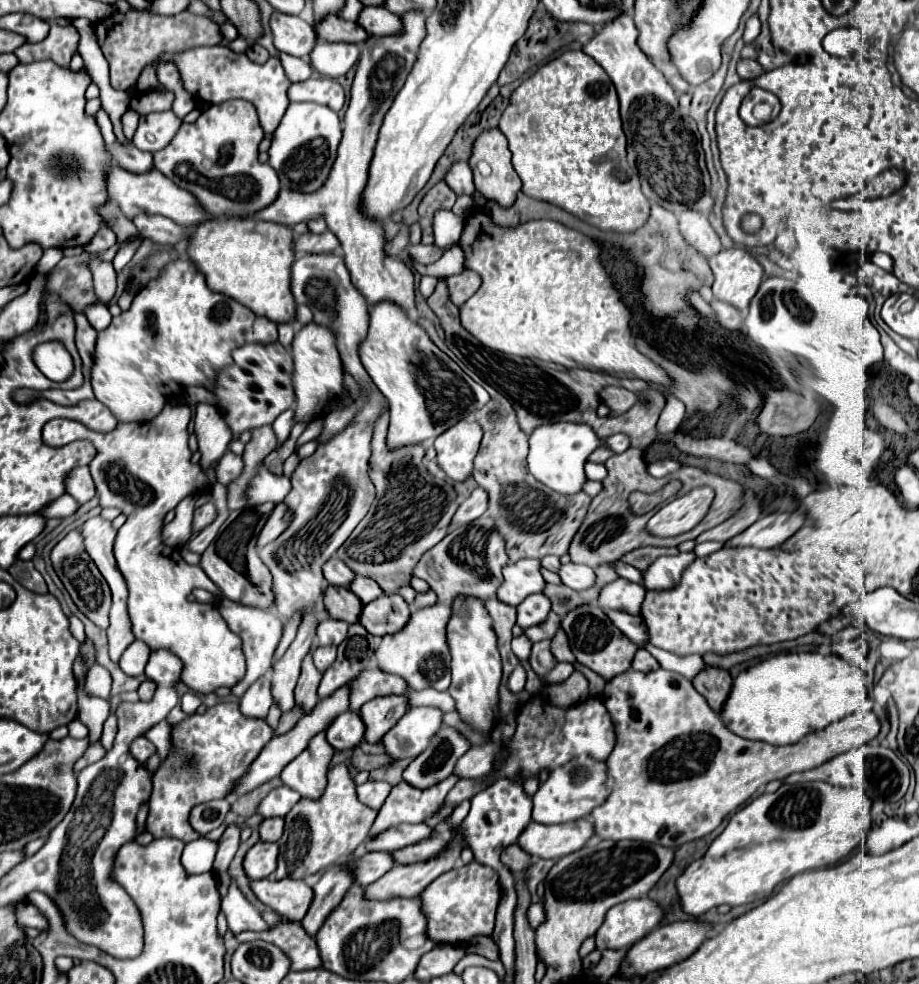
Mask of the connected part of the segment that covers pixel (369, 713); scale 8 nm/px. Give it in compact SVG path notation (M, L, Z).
M406 695L376 697L362 705L360 717L366 723L366 741L378 743L382 735L398 723L410 709Z

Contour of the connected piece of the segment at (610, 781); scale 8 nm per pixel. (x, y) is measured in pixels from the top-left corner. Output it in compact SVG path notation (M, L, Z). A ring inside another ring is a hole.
M630 669L610 679L604 689L604 705L612 715L618 743L606 761L606 787L610 793L606 801L590 813L594 833L600 839L630 839L658 843L672 849L712 833L722 823L722 819L728 813L736 811L746 799L750 799L758 787L774 779L784 779L796 771L814 769L838 753L870 743L880 731L878 717L872 711L860 711L828 725L826 729L814 731L802 741L786 747L742 739L722 725L718 713L714 713L714 709L706 705L704 697L694 689L692 681L688 681L680 673L666 669L650 673Z

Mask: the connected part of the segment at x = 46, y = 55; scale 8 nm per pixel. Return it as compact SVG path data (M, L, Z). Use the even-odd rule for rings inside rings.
M52 25L50 33L44 41L32 43L32 45L26 43L26 45L18 47L18 59L20 59L20 63L52 59L60 66L68 66L76 47L78 47L78 33L72 25L68 25L68 27Z

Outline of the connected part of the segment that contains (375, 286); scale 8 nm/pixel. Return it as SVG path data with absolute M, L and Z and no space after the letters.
M410 11L402 15L404 33L392 37L370 37L364 43L356 77L352 83L350 105L344 117L344 139L338 145L338 157L330 169L330 177L326 185L318 189L318 193L294 193L294 189L280 189L274 203L266 209L260 209L254 215L242 215L242 219L262 219L274 221L282 225L296 225L310 219L324 219L328 229L340 239L346 267L350 269L352 283L366 297L370 305L376 301L394 301L402 309L412 311L414 307L414 275L410 267L398 257L390 257L384 251L386 235L384 223L368 217L362 211L362 193L368 181L368 169L374 155L374 145L378 141L378 129L382 125L382 117L388 113L398 89L402 89L410 69L414 67L414 59L418 59L420 43L426 37L424 13Z

